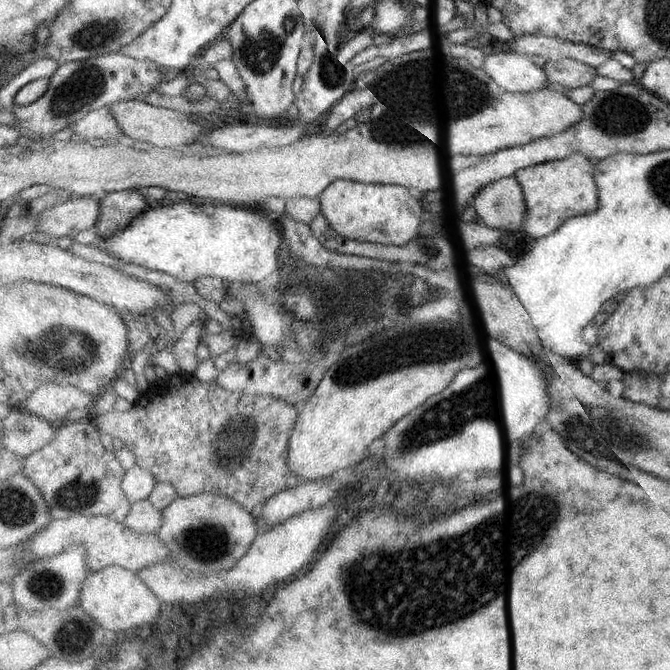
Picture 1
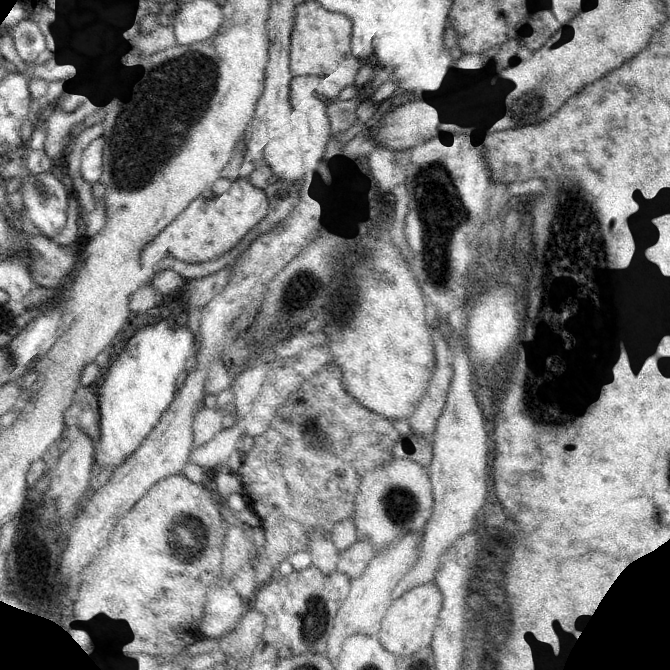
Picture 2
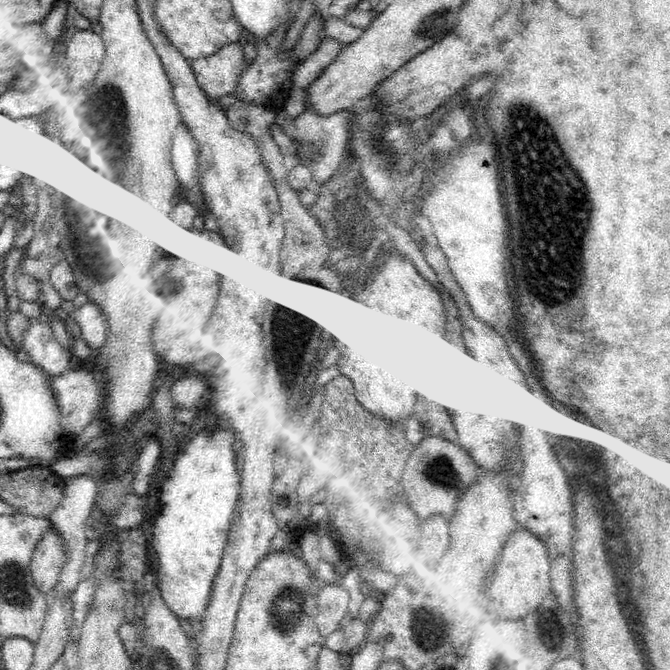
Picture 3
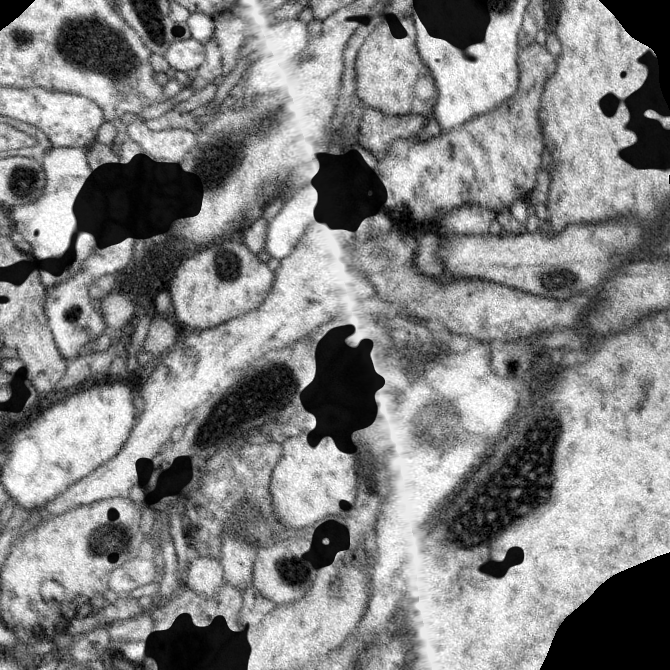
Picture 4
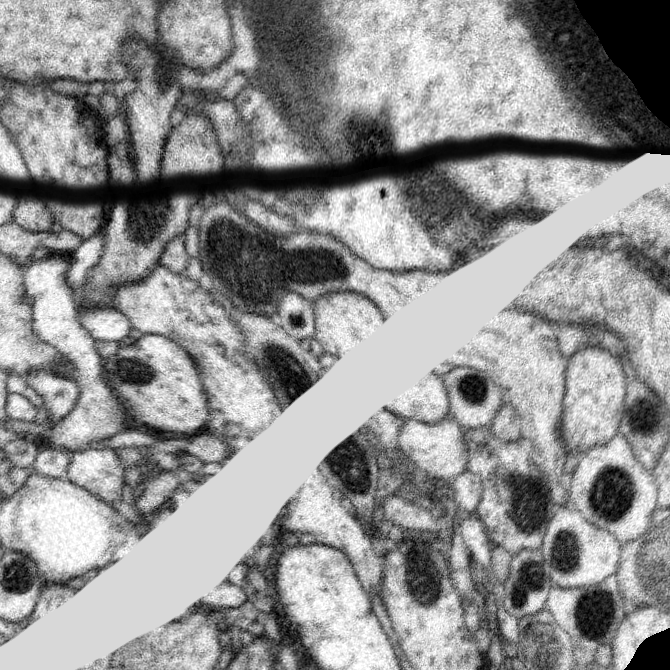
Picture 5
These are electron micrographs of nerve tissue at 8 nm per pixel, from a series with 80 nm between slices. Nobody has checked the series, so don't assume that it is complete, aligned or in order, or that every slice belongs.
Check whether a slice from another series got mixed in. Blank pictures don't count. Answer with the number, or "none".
none

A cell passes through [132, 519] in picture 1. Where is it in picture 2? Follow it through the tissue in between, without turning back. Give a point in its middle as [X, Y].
[355, 561]

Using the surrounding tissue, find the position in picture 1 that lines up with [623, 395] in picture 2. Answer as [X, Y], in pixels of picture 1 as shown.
[425, 655]

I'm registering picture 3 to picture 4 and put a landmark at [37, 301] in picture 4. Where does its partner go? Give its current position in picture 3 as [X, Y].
[69, 485]

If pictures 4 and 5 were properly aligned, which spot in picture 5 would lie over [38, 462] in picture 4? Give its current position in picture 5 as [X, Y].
[339, 638]

